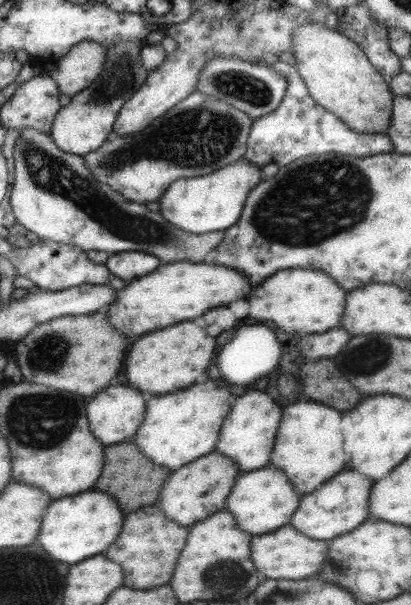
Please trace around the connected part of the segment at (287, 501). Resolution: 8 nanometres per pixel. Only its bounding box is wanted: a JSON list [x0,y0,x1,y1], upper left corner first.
[228,468,302,536]

